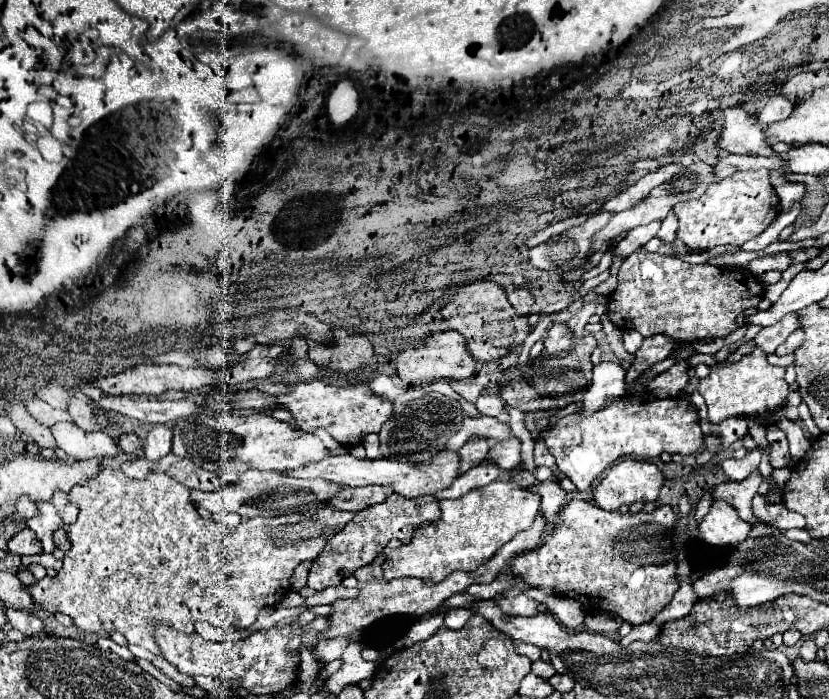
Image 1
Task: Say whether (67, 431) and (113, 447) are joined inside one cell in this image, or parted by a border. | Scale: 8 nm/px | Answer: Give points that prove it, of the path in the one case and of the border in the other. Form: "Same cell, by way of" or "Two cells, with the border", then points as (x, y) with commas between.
Same cell, by way of (89, 443)

